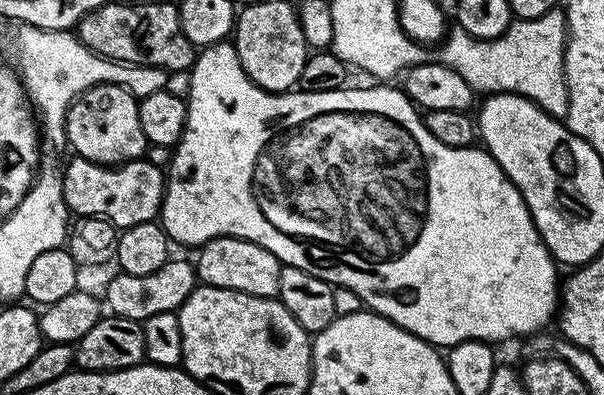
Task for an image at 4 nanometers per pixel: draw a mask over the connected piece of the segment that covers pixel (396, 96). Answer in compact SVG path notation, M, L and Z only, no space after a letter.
M222 42L220 44L212 44L210 48L202 48L197 53L197 60L193 63L191 71L188 73L189 79L189 96L187 95L187 111L185 114L185 129L180 140L177 141L172 149L172 156L167 167L167 179L165 182L165 196L161 200L161 210L159 213L159 223L165 229L166 236L174 245L177 244L194 244L200 246L207 243L208 240L213 240L217 236L234 236L235 238L243 238L247 242L255 242L259 246L263 246L263 250L267 250L271 254L275 254L275 258L281 261L282 265L290 268L298 268L299 270L307 270L307 274L315 274L319 278L323 278L328 284L334 286L347 286L347 290L355 290L355 294L359 294L362 305L368 311L377 313L378 316L385 316L395 326L399 326L403 330L407 330L411 334L415 334L420 340L427 341L441 350L454 348L457 344L462 344L468 340L484 340L486 342L498 342L497 340L509 340L512 336L532 337L534 334L540 333L549 324L549 319L556 317L559 312L559 276L557 280L558 265L555 263L553 256L547 250L547 246L543 242L543 238L539 234L539 230L535 226L535 222L531 218L531 214L527 210L527 206L523 202L523 198L519 194L519 190L507 178L507 174L497 165L495 158L490 156L481 146L470 146L468 148L452 148L451 146L443 146L443 142L439 142L439 138L435 138L427 130L422 113L416 104L409 99L400 87L389 88L393 86L377 86L381 88L351 88L344 86L341 88L327 90L326 92L313 93L302 90L290 90L288 92L268 92L263 90L255 82L251 82L251 78L243 70L243 66L239 62L239 54L236 47L232 43Z

